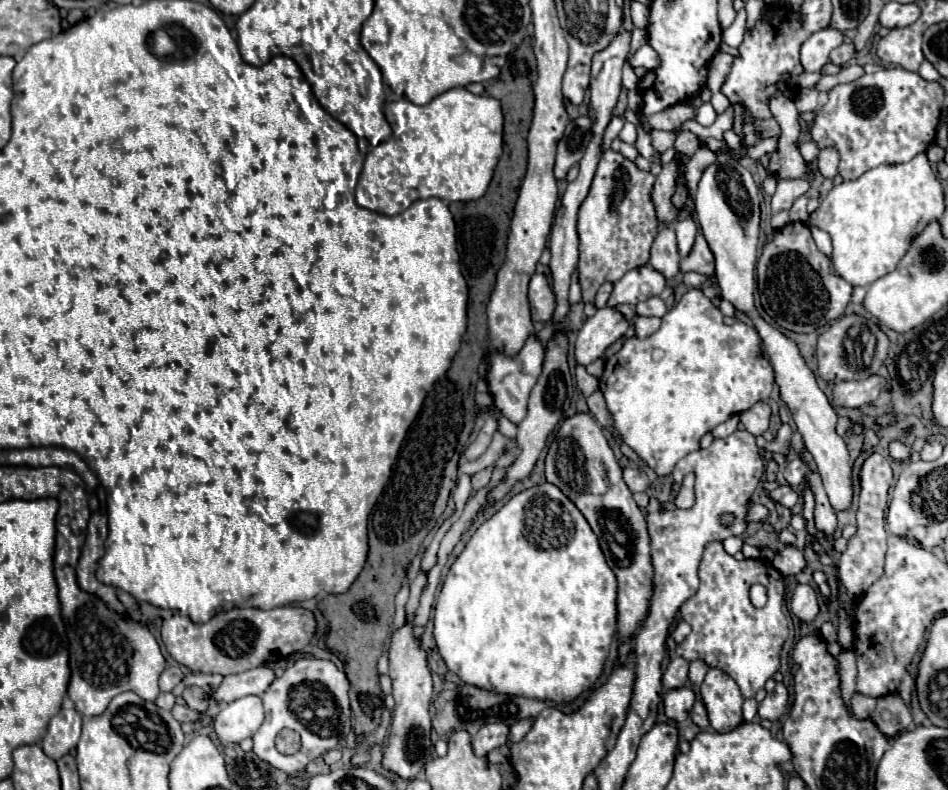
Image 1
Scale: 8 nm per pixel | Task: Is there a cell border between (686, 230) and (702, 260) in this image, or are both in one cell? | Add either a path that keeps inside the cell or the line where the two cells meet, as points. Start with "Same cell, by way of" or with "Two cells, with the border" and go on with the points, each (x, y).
Two cells, with the border (682, 257), (687, 256), (687, 254), (689, 254), (689, 252), (692, 250), (693, 244), (695, 243), (696, 235), (698, 234), (699, 230)

